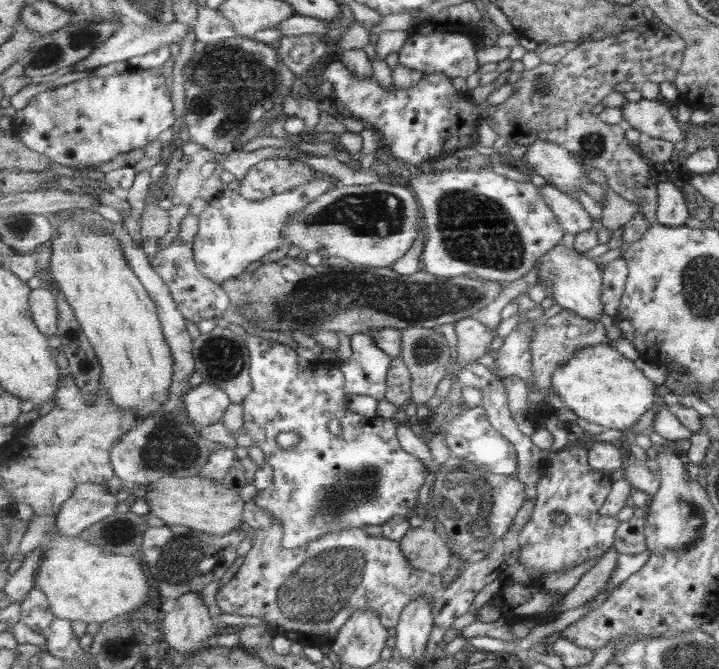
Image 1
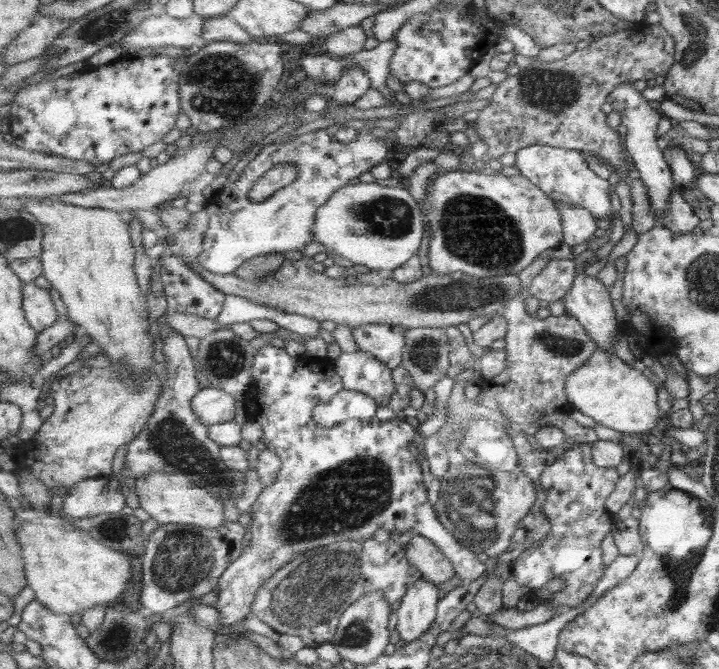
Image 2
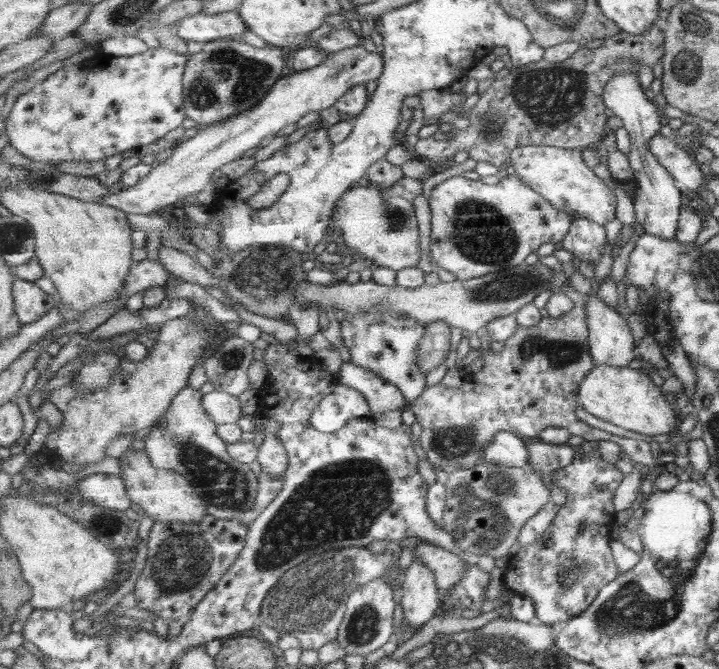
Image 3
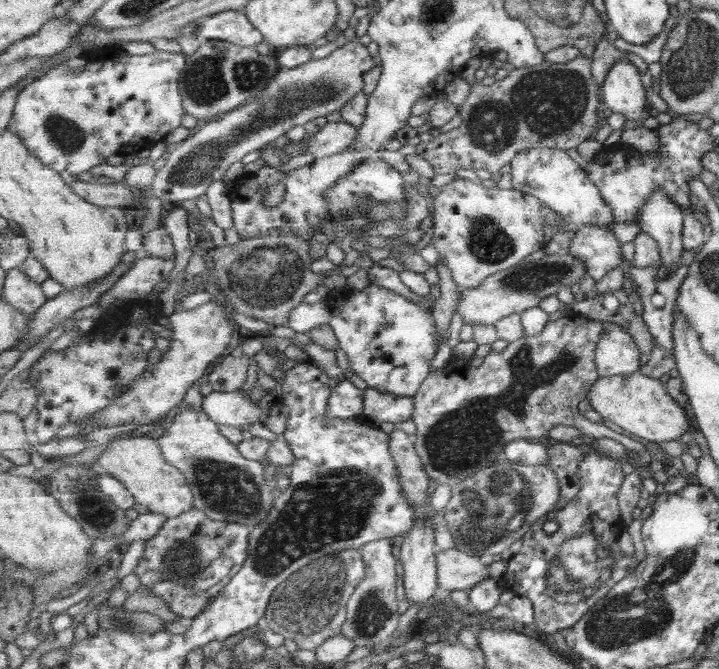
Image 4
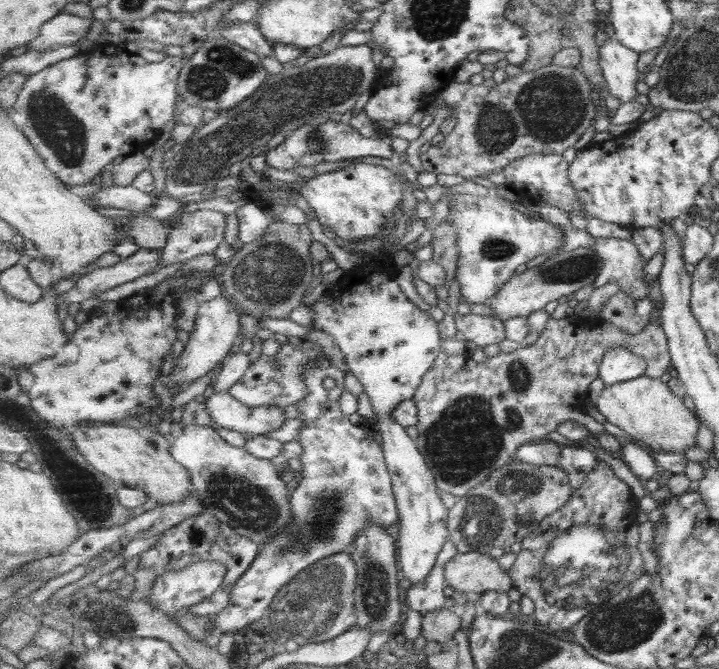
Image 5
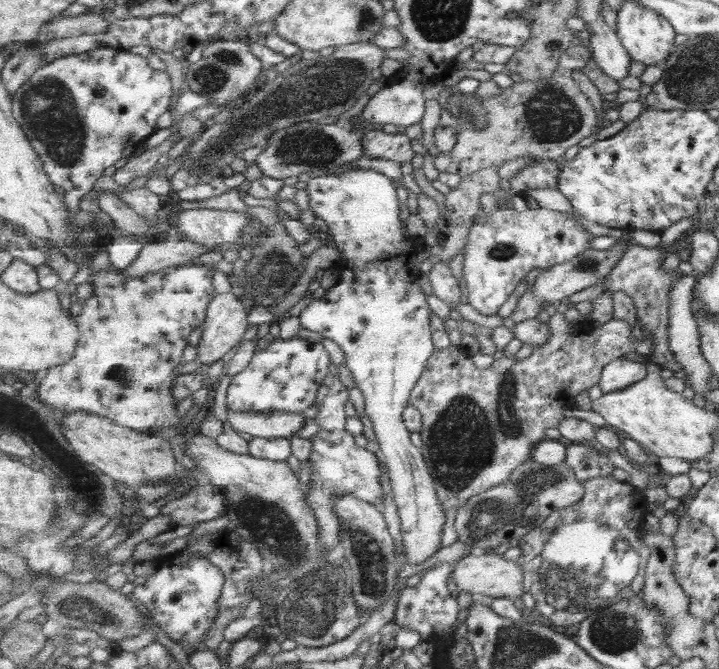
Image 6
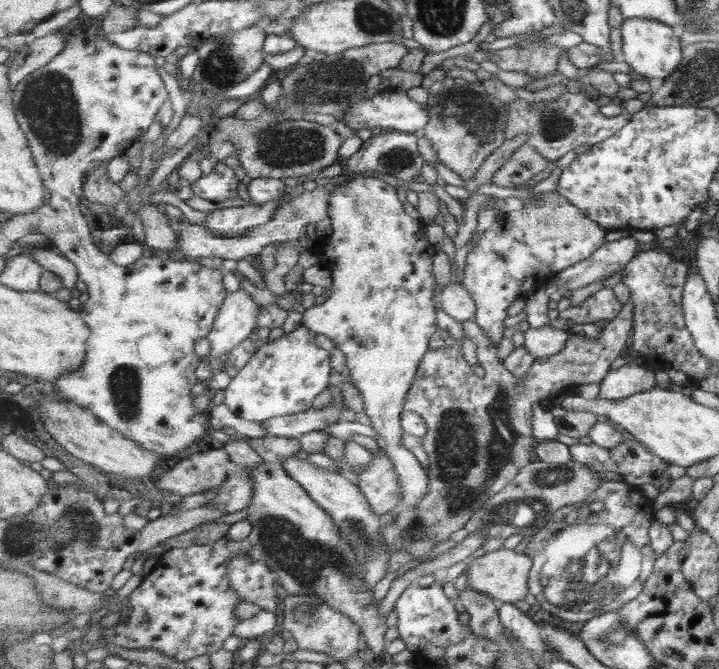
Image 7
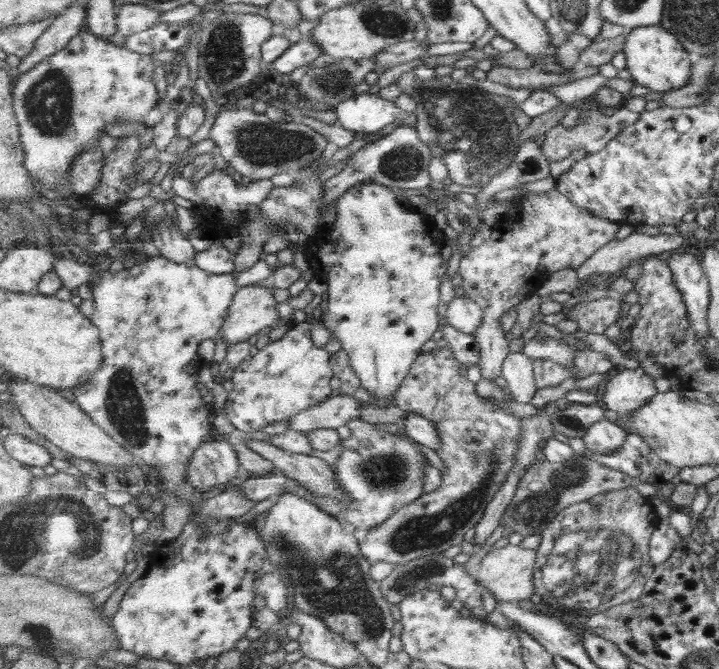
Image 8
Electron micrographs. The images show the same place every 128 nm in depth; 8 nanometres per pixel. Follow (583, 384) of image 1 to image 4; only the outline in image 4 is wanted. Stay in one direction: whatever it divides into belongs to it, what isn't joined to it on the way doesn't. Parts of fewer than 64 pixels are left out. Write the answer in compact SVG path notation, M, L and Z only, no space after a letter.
M641 370L633 374L600 376L590 390L588 399L592 408L602 417L645 442L661 444L676 441L683 430L687 430L683 410L666 393L664 384L657 377L647 376Z

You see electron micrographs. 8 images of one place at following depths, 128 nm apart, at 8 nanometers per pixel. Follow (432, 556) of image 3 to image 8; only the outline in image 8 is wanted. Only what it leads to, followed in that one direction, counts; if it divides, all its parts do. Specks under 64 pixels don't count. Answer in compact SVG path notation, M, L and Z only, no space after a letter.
M507 544L500 549L489 551L481 560L476 579L496 596L497 600L516 604L536 594L533 573L537 570L538 552L536 549L523 548L520 544Z

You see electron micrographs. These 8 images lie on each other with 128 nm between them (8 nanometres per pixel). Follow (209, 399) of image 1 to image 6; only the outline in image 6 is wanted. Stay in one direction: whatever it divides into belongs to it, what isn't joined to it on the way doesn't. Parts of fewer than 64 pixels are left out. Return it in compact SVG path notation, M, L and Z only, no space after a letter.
M227 407L227 413L228 422L237 433L269 439L293 439L308 419L302 413L283 411L241 412Z

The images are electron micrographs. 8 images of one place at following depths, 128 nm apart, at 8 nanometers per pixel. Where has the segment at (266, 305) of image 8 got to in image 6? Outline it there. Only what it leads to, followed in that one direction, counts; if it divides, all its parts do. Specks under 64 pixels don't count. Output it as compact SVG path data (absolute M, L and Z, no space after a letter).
M237 290L217 294L209 303L207 318L201 326L201 340L195 360L209 366L221 360L240 344L247 330L247 308Z

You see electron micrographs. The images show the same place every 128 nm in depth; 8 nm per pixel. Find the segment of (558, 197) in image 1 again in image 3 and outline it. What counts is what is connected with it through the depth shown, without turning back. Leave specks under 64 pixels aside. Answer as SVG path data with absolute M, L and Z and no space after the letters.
M577 215L573 217L568 236L562 241L562 248L571 252L578 260L589 260L595 264L603 258L607 240L605 225Z

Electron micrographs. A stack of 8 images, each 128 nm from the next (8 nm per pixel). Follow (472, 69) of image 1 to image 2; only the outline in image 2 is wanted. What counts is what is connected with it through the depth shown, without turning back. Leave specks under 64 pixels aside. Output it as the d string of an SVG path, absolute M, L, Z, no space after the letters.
M439 3L435 5L427 14L415 15L409 18L406 25L403 25L394 36L397 41L397 50L393 55L391 63L391 72L393 76L402 83L422 82L431 88L439 88L439 86L447 86L447 84L457 83L459 78L463 78L465 74L470 74L471 68L481 61L488 51L503 39L510 40L515 45L514 54L521 56L530 56L537 58L543 48L529 36L525 30L519 28L515 24L509 24L500 21L493 13L486 9L479 9L469 3L468 5L449 5L444 6Z

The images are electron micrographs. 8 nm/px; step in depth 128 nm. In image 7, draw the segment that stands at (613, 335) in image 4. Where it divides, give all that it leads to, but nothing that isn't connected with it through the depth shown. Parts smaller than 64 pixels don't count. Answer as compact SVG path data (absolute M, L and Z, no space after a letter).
M626 364L608 372L599 388L599 397L607 400L619 400L647 392L658 386L656 373L645 364Z

